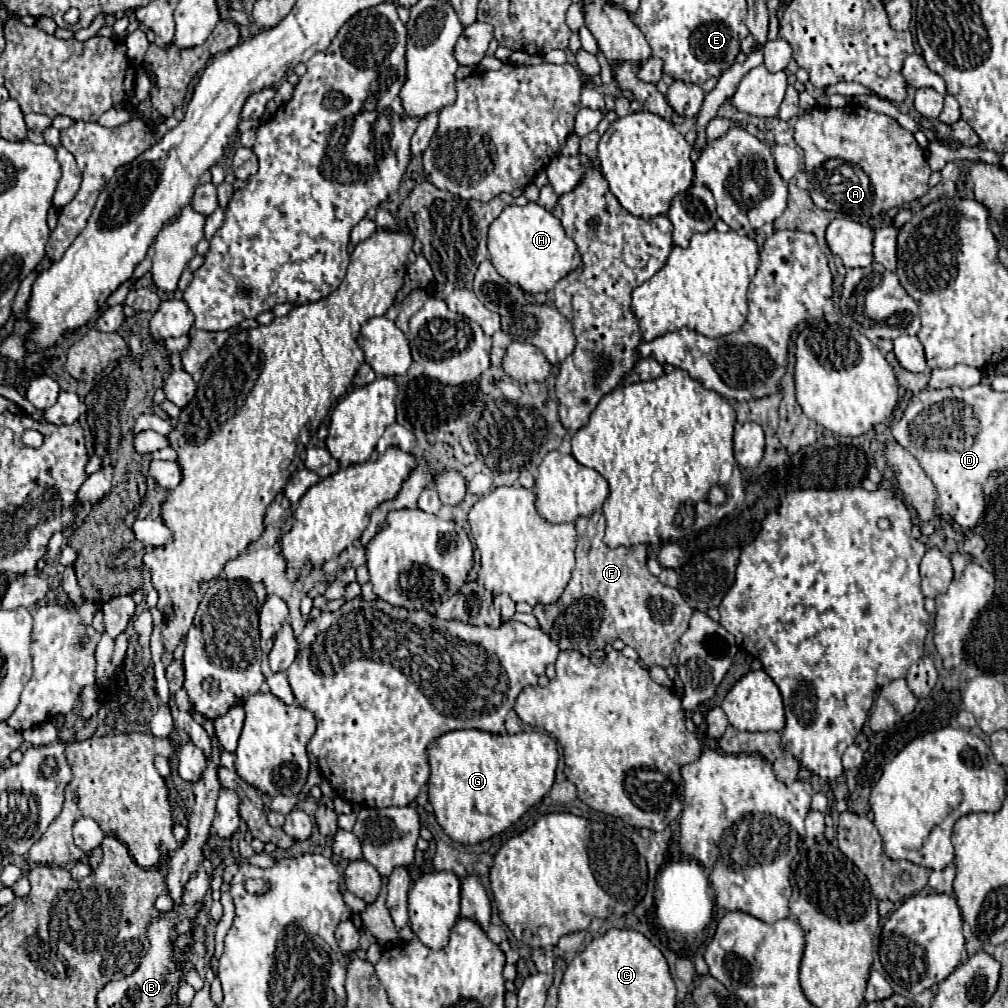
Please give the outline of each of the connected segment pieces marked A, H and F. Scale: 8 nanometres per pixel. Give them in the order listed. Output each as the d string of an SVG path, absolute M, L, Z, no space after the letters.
M847 105L843 109L811 109L805 115L799 115L795 123L795 143L805 153L803 171L813 185L809 195L819 209L851 217L871 217L919 199L929 189L927 181L931 169L925 161L925 151L917 145L913 133L905 131L893 117L875 113L861 105Z
M537 203L523 207L509 205L489 227L491 263L509 283L519 285L527 293L549 293L573 269L581 265L575 241L565 235L561 221Z
M595 511L587 517L575 519L577 527L577 567L573 571L573 577L569 581L569 601L559 599L553 605L535 605L533 615L539 621L539 627L559 643L561 651L579 651L581 655L591 655L597 649L603 649L605 645L611 645L615 639L621 639L625 645L633 647L639 653L639 659L645 669L651 669L655 665L667 669L669 665L677 665L679 657L679 637L687 631L689 619L693 609L685 603L681 593L673 587L665 587L655 575L647 569L647 547L645 545L633 545L633 547L617 547L611 549L603 543L605 533L605 517L601 511Z

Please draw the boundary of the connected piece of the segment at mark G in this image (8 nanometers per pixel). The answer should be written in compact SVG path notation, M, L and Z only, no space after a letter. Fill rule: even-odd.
M479 729L449 731L435 739L429 749L429 803L443 831L457 843L475 845L491 839L521 819L535 803L539 803L555 781L555 769L559 763L557 743L547 733L519 733L519 735L493 735Z

